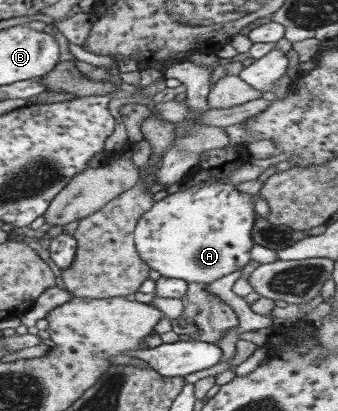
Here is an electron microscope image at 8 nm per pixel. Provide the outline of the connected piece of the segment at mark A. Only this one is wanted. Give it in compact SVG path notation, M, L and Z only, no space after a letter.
M241 122L223 126L222 129L229 135L229 146L199 153L195 169L203 169L213 175L209 177L211 183L205 183L203 187L199 185L199 201L187 201L187 207L177 207L177 197L181 192L167 195L169 199L163 199L161 203L169 205L152 203L152 207L139 217L134 226L132 237L137 256L161 277L209 284L241 269L250 261L249 251L254 245L250 236L256 219L254 197L243 195L235 189L236 183L224 179L234 173L233 169L249 163L246 159L247 145L253 143L253 134Z

